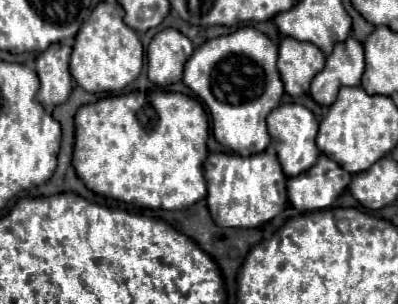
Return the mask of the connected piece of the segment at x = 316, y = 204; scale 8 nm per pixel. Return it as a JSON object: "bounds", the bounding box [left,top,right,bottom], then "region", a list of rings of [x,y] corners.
{"bounds":[287,155,351,211],"region":[[[319,155],[317,163],[287,181],[289,201],[297,211],[315,211],[329,207],[339,193],[349,185],[351,175],[343,171],[327,155]]]}

